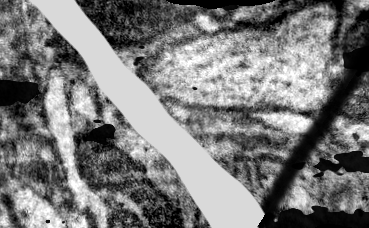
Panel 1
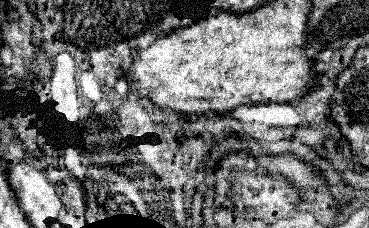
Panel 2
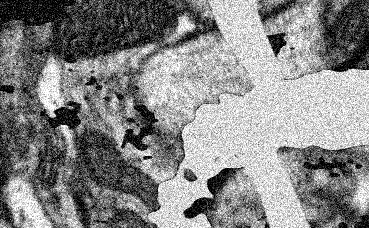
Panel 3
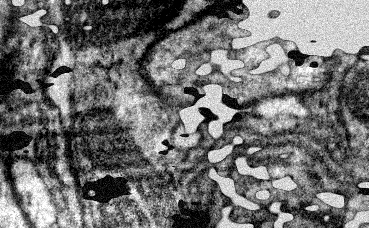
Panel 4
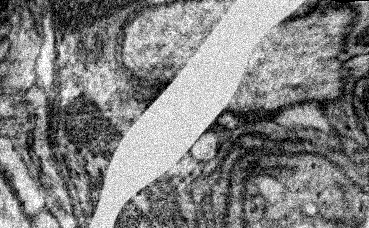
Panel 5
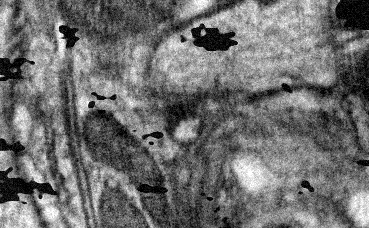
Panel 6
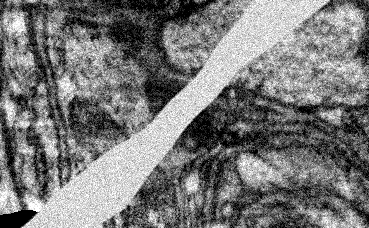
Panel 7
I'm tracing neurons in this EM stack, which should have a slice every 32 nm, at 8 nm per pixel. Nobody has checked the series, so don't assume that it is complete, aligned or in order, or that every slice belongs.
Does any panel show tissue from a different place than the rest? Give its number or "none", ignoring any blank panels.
none

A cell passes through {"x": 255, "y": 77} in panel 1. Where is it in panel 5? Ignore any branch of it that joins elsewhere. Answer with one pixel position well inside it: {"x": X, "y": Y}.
{"x": 272, "y": 62}

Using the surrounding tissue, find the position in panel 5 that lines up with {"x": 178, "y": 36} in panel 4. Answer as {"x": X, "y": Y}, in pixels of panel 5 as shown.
{"x": 147, "y": 18}

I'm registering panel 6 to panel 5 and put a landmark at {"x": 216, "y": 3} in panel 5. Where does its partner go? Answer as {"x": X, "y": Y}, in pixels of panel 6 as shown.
{"x": 230, "y": 14}

